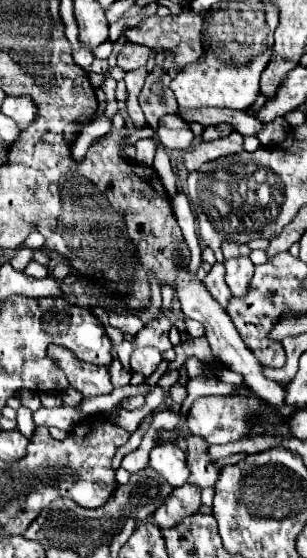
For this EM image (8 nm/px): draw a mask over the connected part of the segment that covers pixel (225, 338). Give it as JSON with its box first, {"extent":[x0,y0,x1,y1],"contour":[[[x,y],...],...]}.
{"extent":[177,269,285,409],"contour":[[[179,269],[177,275],[177,297],[181,301],[181,309],[189,319],[195,319],[199,323],[203,323],[205,327],[205,337],[211,345],[213,357],[219,359],[227,369],[233,369],[235,373],[243,375],[243,383],[251,389],[251,393],[255,397],[259,397],[261,401],[265,401],[269,407],[273,409],[281,409],[285,407],[285,387],[273,379],[267,379],[263,375],[263,365],[259,363],[259,359],[249,351],[249,347],[245,347],[241,335],[237,335],[237,329],[233,327],[233,321],[229,319],[229,315],[225,313],[225,309],[209,295],[209,291],[205,289],[205,285],[201,281],[197,281],[197,277],[189,277],[187,269]]]}

